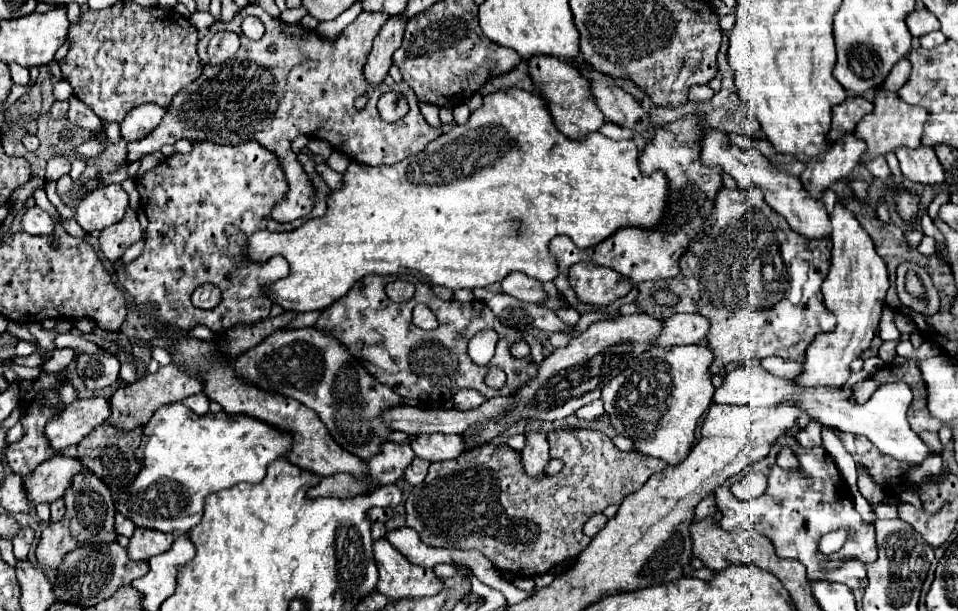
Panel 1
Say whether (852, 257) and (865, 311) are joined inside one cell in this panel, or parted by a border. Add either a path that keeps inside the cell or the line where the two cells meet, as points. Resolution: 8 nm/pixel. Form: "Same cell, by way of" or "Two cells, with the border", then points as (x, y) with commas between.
Same cell, by way of (857, 270), (869, 307)

